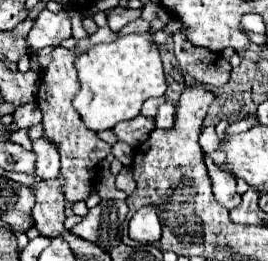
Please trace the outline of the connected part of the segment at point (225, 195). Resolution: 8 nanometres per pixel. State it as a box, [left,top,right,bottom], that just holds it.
[205,157,241,209]

